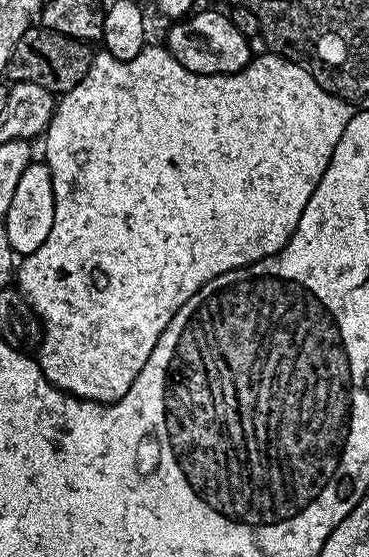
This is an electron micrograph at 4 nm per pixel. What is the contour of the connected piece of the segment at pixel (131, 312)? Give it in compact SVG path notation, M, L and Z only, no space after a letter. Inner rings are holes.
M154 44L144 46L143 50L137 52L137 56L133 56L133 60L128 62L117 60L106 52L96 53L92 57L91 67L85 76L85 80L81 80L81 84L77 84L77 88L73 88L56 101L55 115L52 116L51 122L47 125L45 131L47 143L43 146L44 155L42 154L42 157L45 159L49 172L53 176L53 196L55 197L53 232L49 232L49 240L45 240L45 244L41 244L41 248L37 248L37 252L26 255L22 259L21 265L17 270L18 289L23 291L23 297L26 298L31 309L35 311L36 318L43 324L43 343L37 347L39 367L45 377L57 389L64 390L72 398L84 398L86 402L101 402L104 404L119 402L125 396L125 392L129 392L133 380L137 380L141 368L145 368L145 360L149 360L153 348L157 348L157 340L161 336L161 332L165 332L169 320L173 320L173 316L177 316L181 304L185 304L185 300L189 300L189 296L193 296L193 292L200 290L204 282L213 280L230 270L239 270L242 266L252 266L252 264L260 262L263 258L279 254L281 248L285 248L285 244L291 239L297 224L301 220L301 212L305 212L305 204L309 204L309 196L313 196L313 191L317 189L317 184L321 184L321 176L325 176L325 168L329 168L329 160L333 156L333 148L337 148L337 144L341 140L341 132L345 132L345 124L349 124L353 113L352 103L343 101L343 99L331 93L324 83L322 86L318 81L322 82L306 66L298 66L296 62L290 62L287 58L282 58L280 54L270 52L263 52L260 58L259 55L252 57L251 63L236 74L198 74L197 72L189 72L189 68L177 64L174 56L162 45L154 46Z

